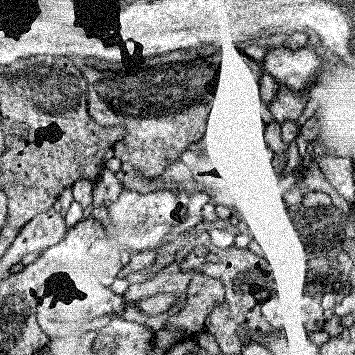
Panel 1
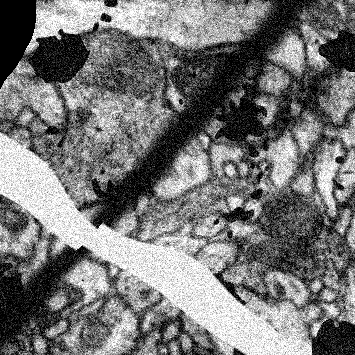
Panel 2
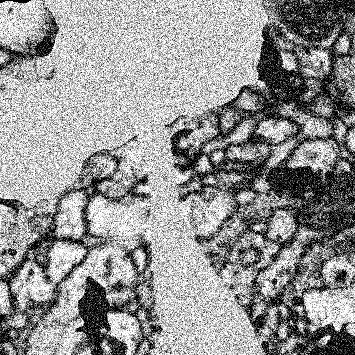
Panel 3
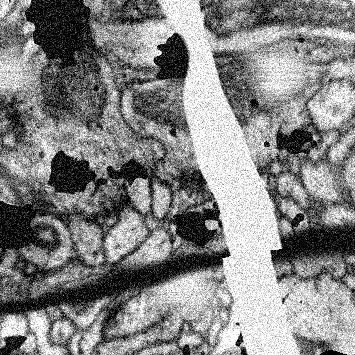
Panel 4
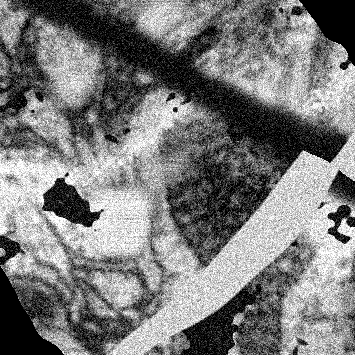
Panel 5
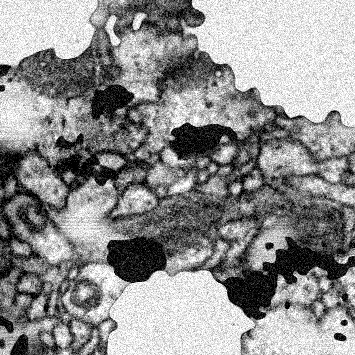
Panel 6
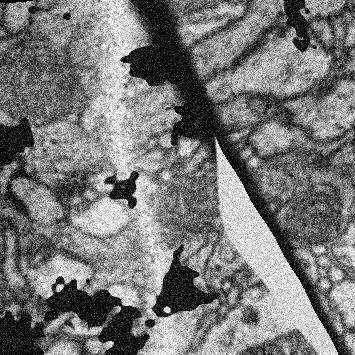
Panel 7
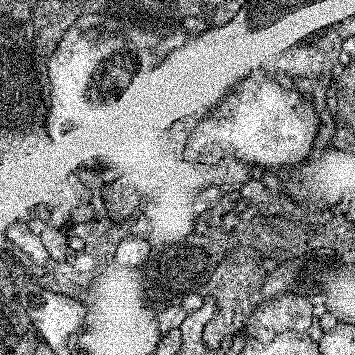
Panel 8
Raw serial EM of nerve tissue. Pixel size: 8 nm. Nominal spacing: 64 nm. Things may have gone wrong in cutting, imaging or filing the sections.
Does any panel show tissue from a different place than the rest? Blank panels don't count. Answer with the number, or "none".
5

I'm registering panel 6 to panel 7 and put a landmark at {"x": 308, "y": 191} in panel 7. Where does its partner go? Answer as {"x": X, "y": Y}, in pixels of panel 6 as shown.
{"x": 315, "y": 207}

